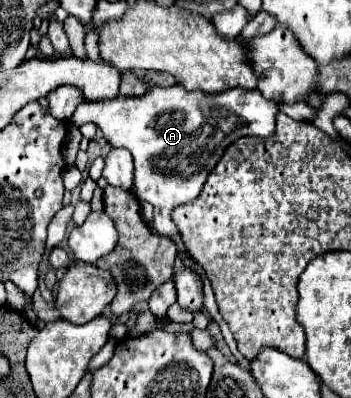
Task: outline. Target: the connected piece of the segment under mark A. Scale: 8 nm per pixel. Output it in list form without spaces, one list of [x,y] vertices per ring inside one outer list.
[[[173,85],[173,87],[151,87],[151,89],[149,89],[145,95],[141,95],[141,97],[117,95],[117,97],[113,97],[113,99],[93,101],[93,103],[91,103],[93,121],[89,121],[89,123],[95,123],[95,125],[101,129],[103,137],[111,143],[111,147],[123,147],[123,149],[129,149],[129,151],[131,151],[131,155],[133,155],[133,159],[135,159],[135,193],[137,193],[137,197],[139,197],[141,201],[149,201],[149,203],[155,207],[155,221],[153,221],[153,223],[155,223],[155,229],[157,229],[161,235],[167,235],[167,237],[169,237],[169,235],[175,235],[175,233],[177,233],[177,227],[175,227],[175,223],[173,223],[173,219],[171,219],[171,211],[173,211],[177,205],[191,203],[191,201],[197,199],[199,191],[203,189],[203,185],[205,185],[205,181],[207,181],[207,175],[213,171],[213,167],[219,163],[223,151],[225,151],[233,141],[237,141],[239,137],[247,137],[247,135],[257,135],[257,137],[269,137],[269,135],[273,135],[277,111],[279,111],[277,103],[275,103],[275,101],[267,101],[257,89],[247,91],[247,89],[243,89],[243,87],[235,87],[235,89],[227,89],[227,91],[223,91],[223,93],[203,93],[203,91],[187,91],[187,89],[183,89],[181,85]]]

